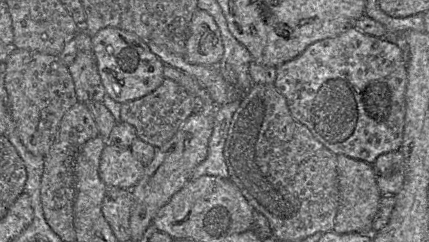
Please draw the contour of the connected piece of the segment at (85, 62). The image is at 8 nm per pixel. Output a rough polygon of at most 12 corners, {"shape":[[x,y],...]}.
{"shape":[[78,51],[68,70],[78,102],[103,102],[94,53]]}

